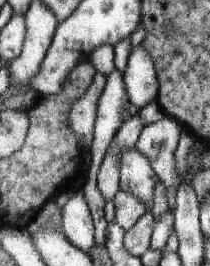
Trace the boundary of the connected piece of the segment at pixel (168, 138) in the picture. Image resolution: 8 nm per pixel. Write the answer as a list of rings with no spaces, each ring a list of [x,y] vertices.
[[[165,115],[158,122],[143,128],[136,148],[149,160],[158,180],[177,193],[181,182],[192,182],[192,173],[189,176],[179,176],[175,167],[175,152],[177,150],[181,125],[171,116]]]

